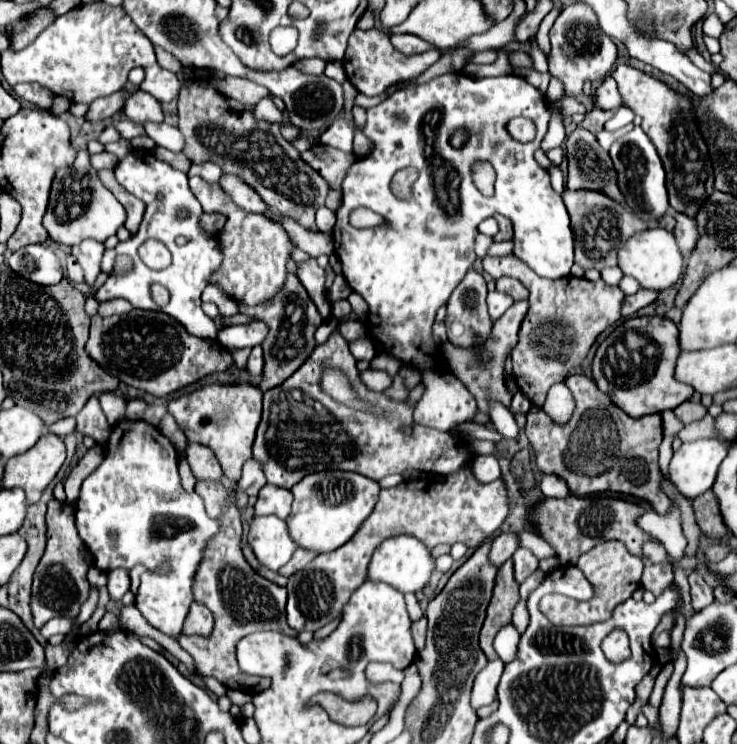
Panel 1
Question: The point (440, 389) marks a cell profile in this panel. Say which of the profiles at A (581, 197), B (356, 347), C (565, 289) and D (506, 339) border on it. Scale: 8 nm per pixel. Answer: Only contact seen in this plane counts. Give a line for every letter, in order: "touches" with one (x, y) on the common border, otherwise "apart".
A: touches (570, 226)
B: touches (372, 342)
C: touches (535, 272)
D: touches (463, 383)

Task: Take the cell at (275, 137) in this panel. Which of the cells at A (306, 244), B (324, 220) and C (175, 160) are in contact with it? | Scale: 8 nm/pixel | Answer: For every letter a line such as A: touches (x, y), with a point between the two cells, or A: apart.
A: touches (294, 220)
B: touches (314, 217)
C: touches (187, 157)

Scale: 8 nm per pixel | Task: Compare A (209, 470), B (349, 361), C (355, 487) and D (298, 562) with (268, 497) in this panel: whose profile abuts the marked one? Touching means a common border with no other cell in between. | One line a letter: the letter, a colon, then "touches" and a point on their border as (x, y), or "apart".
A: apart
B: touches (277, 485)
C: touches (291, 503)
D: apart

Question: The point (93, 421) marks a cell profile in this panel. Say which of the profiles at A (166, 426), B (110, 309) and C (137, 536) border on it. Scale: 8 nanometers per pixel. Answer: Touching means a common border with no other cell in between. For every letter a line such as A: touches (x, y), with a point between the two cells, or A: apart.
A: apart
B: apart
C: touches (108, 436)

